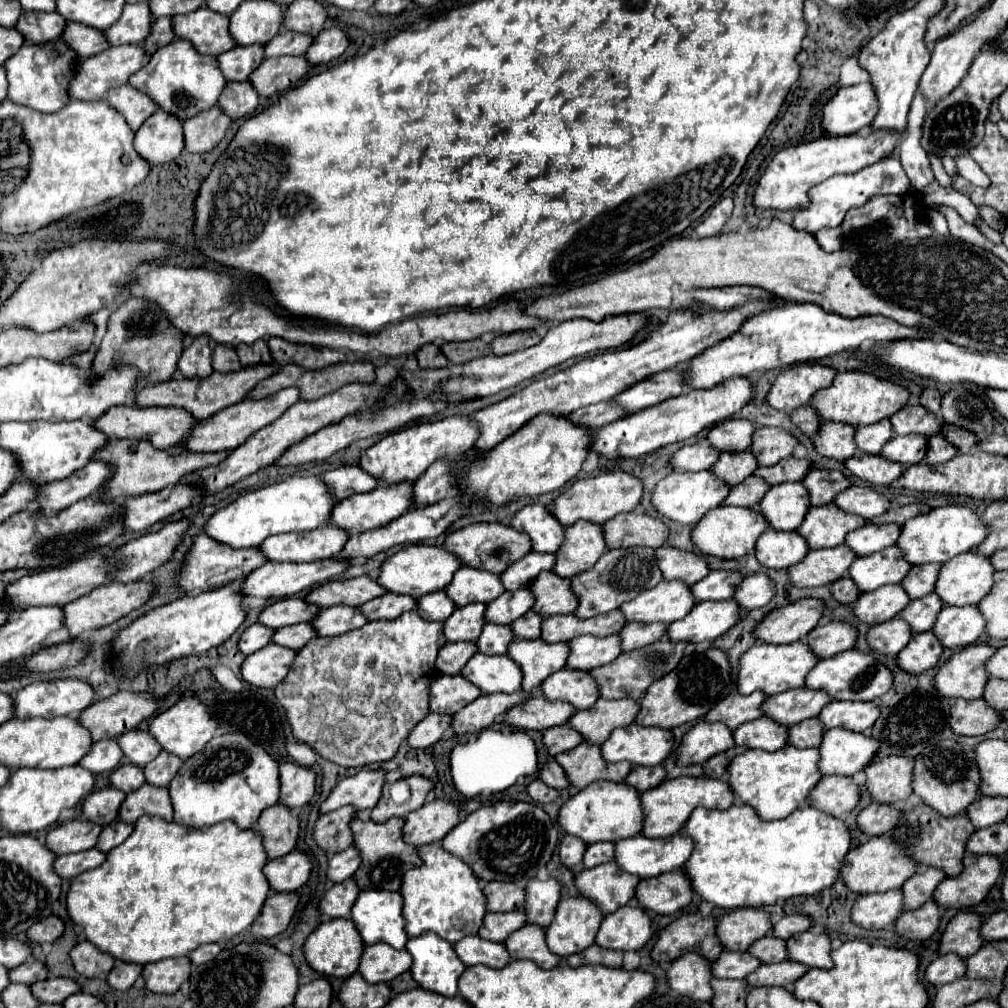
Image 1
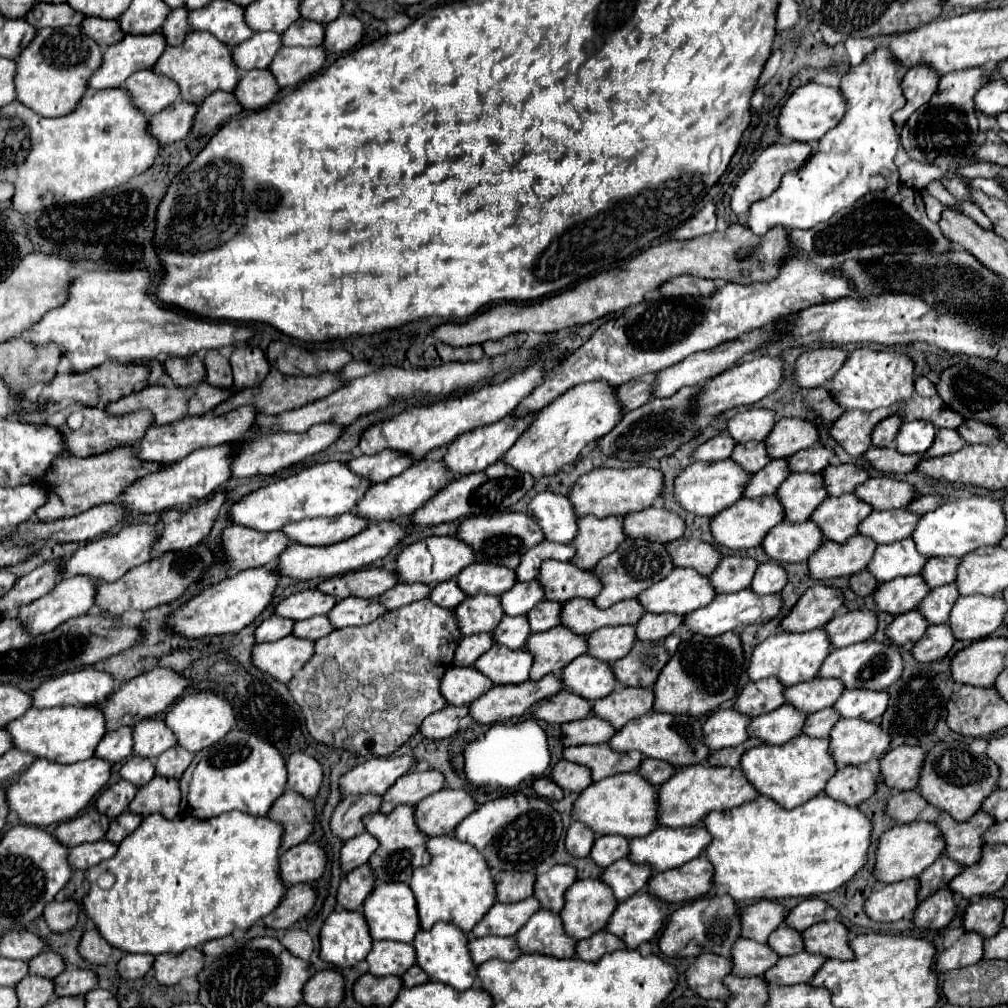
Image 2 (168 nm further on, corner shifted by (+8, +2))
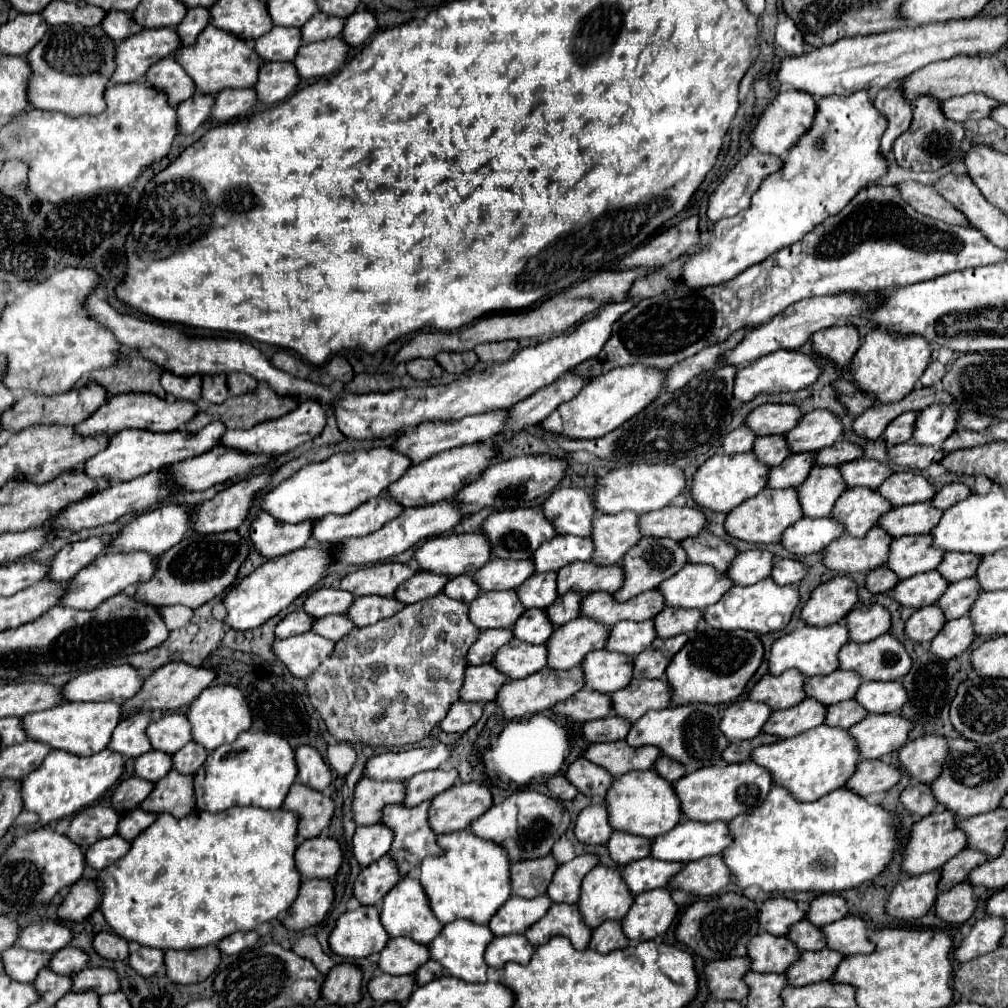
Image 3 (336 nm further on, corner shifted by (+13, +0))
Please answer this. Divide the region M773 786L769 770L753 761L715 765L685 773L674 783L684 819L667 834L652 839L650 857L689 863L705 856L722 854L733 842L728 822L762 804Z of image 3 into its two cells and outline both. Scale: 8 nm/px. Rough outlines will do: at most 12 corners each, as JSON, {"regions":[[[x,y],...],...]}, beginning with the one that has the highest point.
{"regions":[[[753,761],[700,768],[674,783],[684,817],[728,823],[767,799]],[[681,819],[650,857],[689,863],[722,854],[728,823]]]}

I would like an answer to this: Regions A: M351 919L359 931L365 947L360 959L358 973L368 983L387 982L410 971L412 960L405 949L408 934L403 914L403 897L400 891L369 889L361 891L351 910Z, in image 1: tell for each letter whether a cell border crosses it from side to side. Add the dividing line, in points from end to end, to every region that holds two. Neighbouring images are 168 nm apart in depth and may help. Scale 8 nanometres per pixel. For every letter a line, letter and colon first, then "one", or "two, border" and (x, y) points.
A: two, border (365, 945), (381, 941), (392, 945), (396, 949), (404, 949)

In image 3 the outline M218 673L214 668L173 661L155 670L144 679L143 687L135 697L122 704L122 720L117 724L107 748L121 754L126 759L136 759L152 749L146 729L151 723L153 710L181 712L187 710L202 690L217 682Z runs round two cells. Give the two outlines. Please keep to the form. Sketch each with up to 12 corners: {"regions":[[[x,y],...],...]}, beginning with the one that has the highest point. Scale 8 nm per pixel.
{"regions":[[[173,661],[144,679],[122,704],[145,710],[187,710],[217,682],[214,668]],[[153,711],[122,717],[107,748],[126,759],[152,749]]]}

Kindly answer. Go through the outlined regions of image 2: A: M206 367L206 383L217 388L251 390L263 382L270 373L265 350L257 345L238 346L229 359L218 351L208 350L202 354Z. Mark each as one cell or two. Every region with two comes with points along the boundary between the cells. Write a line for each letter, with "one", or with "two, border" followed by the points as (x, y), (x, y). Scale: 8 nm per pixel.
A: two, border (229, 359), (232, 373), (233, 386)

